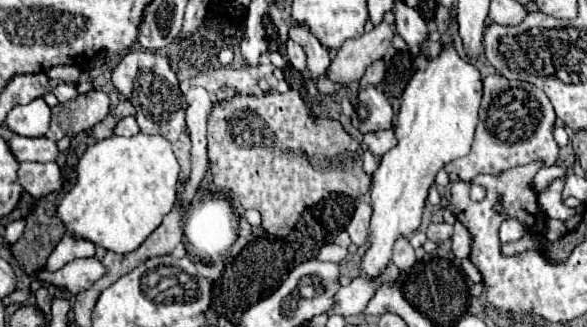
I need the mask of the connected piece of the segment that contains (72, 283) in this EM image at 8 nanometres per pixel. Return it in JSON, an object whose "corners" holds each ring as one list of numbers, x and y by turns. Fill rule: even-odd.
{"corners":[[92,256,92,258,78,258,68,262,64,268,50,272,46,268,40,268,34,272,34,278,38,278,44,284,56,286,60,290,68,290,72,294,88,290,96,280,100,280,106,274,104,264]]}

